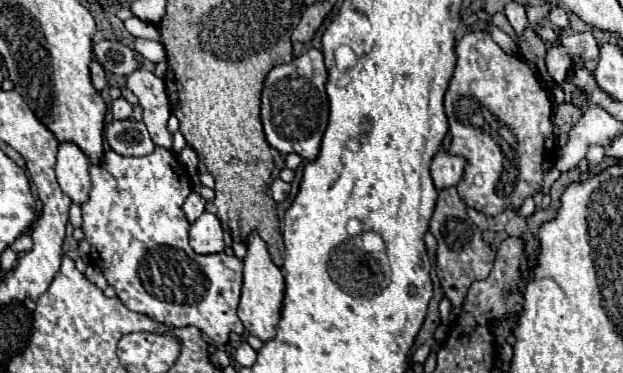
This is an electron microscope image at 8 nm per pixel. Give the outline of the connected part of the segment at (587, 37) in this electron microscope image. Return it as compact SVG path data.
M592 32L572 34L562 38L558 44L550 46L546 54L546 68L554 78L554 82L562 84L568 68L578 62L578 56L584 60L592 60L598 58L598 54L600 54L600 46L592 36Z

